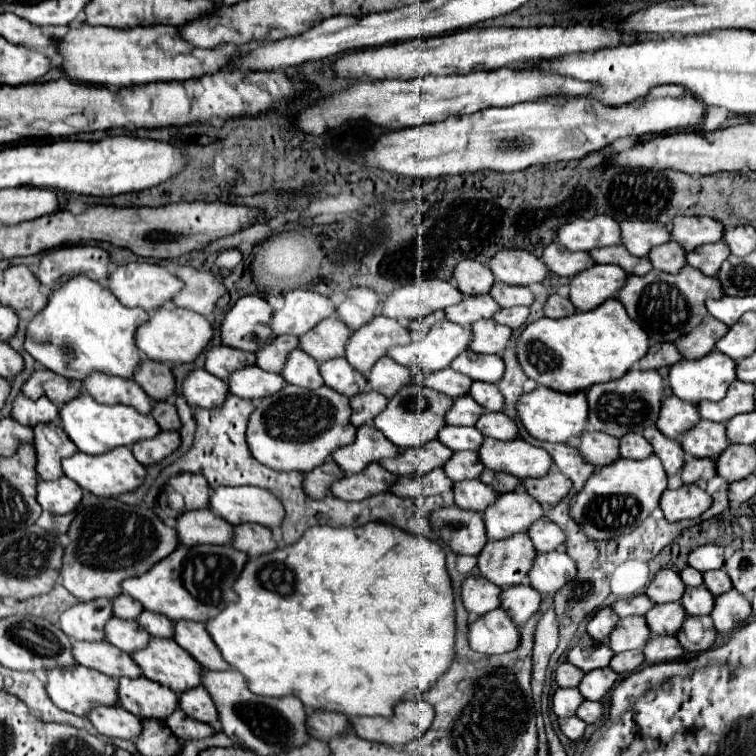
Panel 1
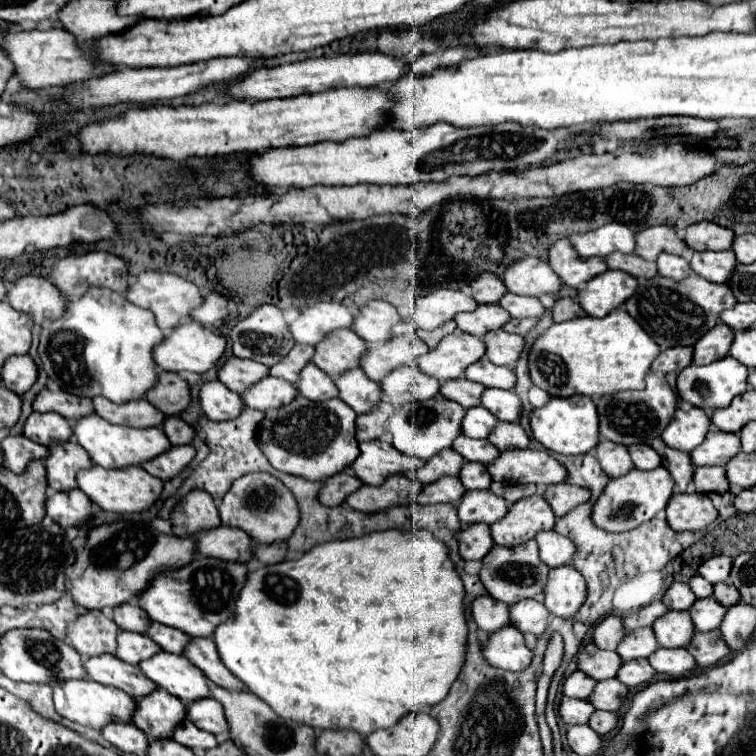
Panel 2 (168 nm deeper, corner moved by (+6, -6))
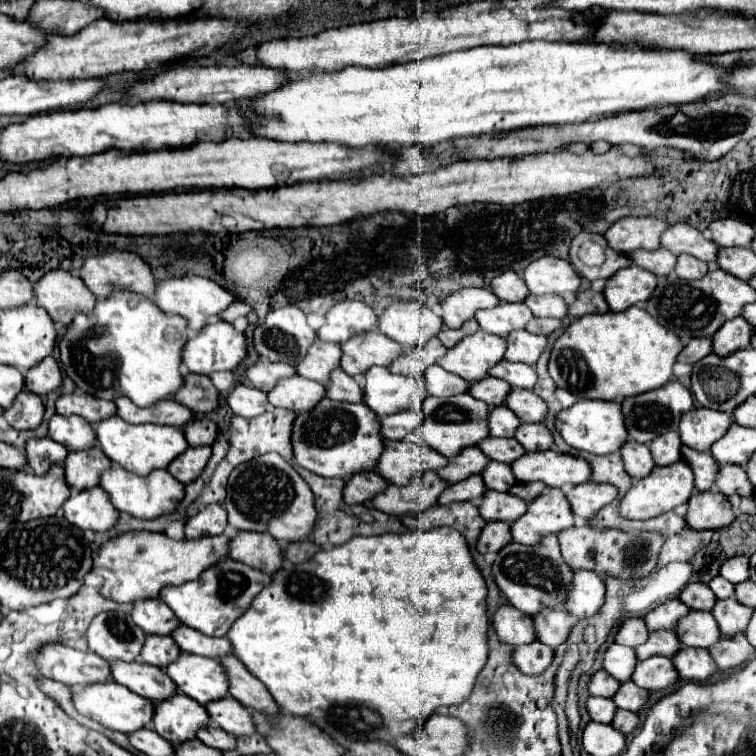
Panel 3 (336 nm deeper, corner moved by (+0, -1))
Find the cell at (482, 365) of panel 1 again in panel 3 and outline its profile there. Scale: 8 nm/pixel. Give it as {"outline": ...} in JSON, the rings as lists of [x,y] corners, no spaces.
{"outline":[[[501,360],[493,368],[489,368],[489,376],[509,382],[513,388],[529,388],[531,390],[537,382],[537,374],[529,364],[507,362],[507,360]]]}

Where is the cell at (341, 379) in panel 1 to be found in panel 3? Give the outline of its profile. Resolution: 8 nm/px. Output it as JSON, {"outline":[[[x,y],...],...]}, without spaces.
{"outline":[[[373,366],[363,376],[363,404],[377,416],[405,410],[411,402],[421,402],[425,398],[425,390],[419,390],[419,382],[415,378],[391,374],[385,366]]]}

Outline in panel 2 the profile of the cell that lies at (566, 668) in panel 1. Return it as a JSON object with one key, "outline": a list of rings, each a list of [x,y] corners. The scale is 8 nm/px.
{"outline":[[[575,671],[573,675],[569,675],[565,679],[565,685],[563,685],[563,693],[567,697],[573,697],[573,699],[589,699],[591,691],[595,689],[595,679],[591,679],[589,675],[585,675],[583,671]]]}

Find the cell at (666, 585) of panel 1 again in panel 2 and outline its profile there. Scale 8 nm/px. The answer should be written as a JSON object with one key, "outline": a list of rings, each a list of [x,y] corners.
{"outline":[[[673,583],[667,591],[665,591],[665,595],[663,595],[663,599],[661,599],[669,609],[675,609],[675,611],[687,611],[695,601],[697,601],[697,597],[695,597],[695,593],[691,591],[691,587],[687,587],[687,583]]]}

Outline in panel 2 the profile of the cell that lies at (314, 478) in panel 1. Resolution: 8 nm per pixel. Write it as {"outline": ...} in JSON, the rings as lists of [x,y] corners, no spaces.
{"outline":[[[337,473],[333,475],[331,479],[327,479],[323,483],[323,489],[319,493],[319,499],[323,505],[329,505],[329,507],[335,507],[335,505],[341,505],[345,503],[347,495],[349,493],[355,493],[363,483],[359,483],[359,479],[351,473]]]}

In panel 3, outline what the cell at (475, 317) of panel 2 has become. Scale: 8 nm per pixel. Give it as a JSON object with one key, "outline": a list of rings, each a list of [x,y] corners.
{"outline":[[[501,300],[499,306],[495,308],[485,308],[475,312],[475,320],[479,322],[479,328],[497,336],[505,336],[513,330],[521,330],[531,318],[533,314],[529,314],[529,308],[523,302],[511,304]]]}

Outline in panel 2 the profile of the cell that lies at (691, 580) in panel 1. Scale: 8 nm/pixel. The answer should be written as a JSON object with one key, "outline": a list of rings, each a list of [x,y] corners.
{"outline":[[[701,575],[691,577],[689,587],[693,589],[693,593],[695,593],[699,599],[705,599],[705,597],[711,597],[711,595],[713,595],[713,585],[707,583],[707,579],[703,579]]]}

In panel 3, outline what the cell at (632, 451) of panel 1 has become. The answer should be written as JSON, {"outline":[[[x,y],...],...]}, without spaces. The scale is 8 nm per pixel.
{"outline":[[[669,432],[669,434],[663,434],[661,438],[655,438],[649,450],[657,466],[669,466],[681,460],[681,440],[677,438],[677,432]]]}

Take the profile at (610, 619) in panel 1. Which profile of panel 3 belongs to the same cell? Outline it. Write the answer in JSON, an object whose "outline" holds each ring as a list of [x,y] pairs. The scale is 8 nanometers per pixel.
{"outline":[[[641,618],[623,620],[623,624],[619,626],[619,630],[615,634],[617,644],[625,644],[625,646],[631,646],[631,648],[639,646],[647,638],[649,638],[649,630],[647,630],[647,626],[645,626],[645,622]]]}

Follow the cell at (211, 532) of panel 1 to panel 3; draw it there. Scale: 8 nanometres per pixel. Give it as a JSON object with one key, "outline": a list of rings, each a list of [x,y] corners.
{"outline":[[[237,532],[229,540],[229,558],[257,566],[267,574],[281,568],[281,546],[269,534],[263,532]]]}

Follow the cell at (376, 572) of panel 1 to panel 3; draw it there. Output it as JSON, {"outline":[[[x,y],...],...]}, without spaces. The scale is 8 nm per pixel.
{"outline":[[[431,528],[431,530],[415,530],[415,532],[387,532],[381,536],[353,536],[349,542],[341,546],[333,546],[329,550],[319,550],[311,560],[285,566],[271,576],[271,584],[261,590],[261,594],[251,602],[243,616],[239,616],[231,630],[229,640],[233,646],[233,654],[245,664],[245,668],[259,678],[269,694],[275,698],[281,710],[309,718],[315,726],[321,726],[335,742],[345,744],[351,740],[383,740],[393,742],[397,734],[411,734],[411,730],[419,730],[421,724],[431,716],[437,706],[453,706],[465,702],[469,690],[473,690],[475,678],[485,666],[487,658],[487,610],[485,610],[487,586],[473,564],[465,538],[453,528]]]}

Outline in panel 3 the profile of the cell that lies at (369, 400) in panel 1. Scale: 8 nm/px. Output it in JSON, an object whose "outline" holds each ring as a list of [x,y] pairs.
{"outline":[[[401,410],[401,412],[395,412],[395,414],[383,416],[383,418],[379,418],[381,436],[385,440],[411,438],[413,430],[417,430],[421,420],[423,420],[423,414],[415,412],[415,410]]]}

